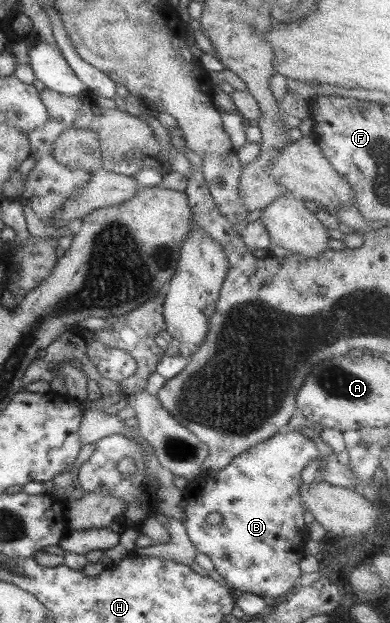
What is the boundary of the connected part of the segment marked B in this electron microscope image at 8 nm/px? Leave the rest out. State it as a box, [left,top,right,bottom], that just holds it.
[182,430,322,601]

